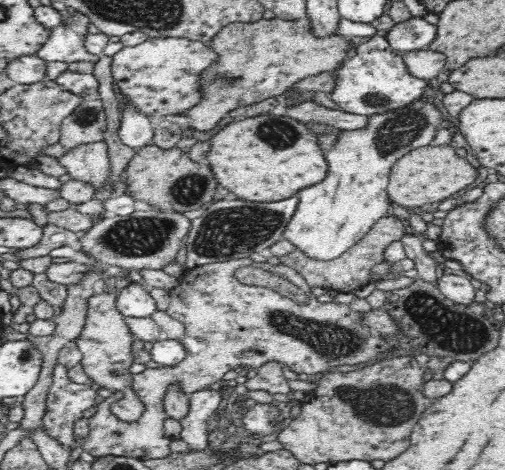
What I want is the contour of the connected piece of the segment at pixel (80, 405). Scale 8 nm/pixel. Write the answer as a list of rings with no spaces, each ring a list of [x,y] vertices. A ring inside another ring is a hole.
[[[55,366],[42,421],[50,436],[76,454],[79,446],[78,438],[73,433],[73,424],[75,420],[83,418],[85,410],[97,406],[99,397],[89,385],[71,382],[67,372],[65,366]]]

